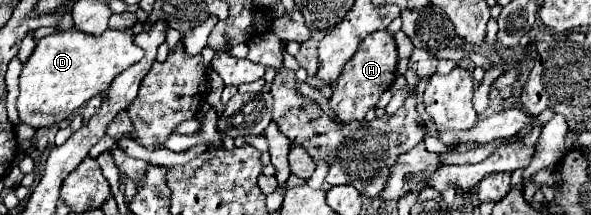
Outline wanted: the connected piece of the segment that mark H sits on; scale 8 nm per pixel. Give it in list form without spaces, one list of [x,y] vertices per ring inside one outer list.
[[[387,29],[369,33],[361,41],[361,45],[359,45],[357,53],[351,57],[351,61],[347,61],[347,65],[343,67],[343,73],[339,75],[337,83],[333,85],[333,95],[329,99],[329,107],[333,109],[337,119],[341,123],[365,119],[365,113],[375,107],[375,103],[379,101],[379,95],[391,87],[391,83],[395,79],[395,71],[397,71],[395,65],[397,65],[395,35],[389,33]]]

